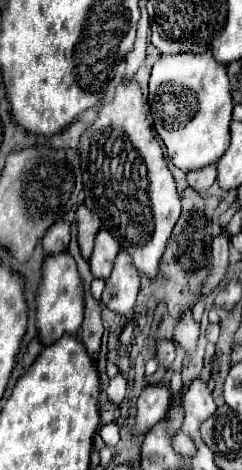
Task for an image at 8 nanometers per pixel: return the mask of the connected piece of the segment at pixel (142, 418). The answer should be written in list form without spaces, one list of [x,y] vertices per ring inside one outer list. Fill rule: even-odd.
[[[155,384],[147,386],[141,396],[137,398],[137,414],[135,414],[135,424],[131,426],[131,434],[139,436],[151,430],[159,420],[165,418],[167,406],[169,406],[169,388]]]

